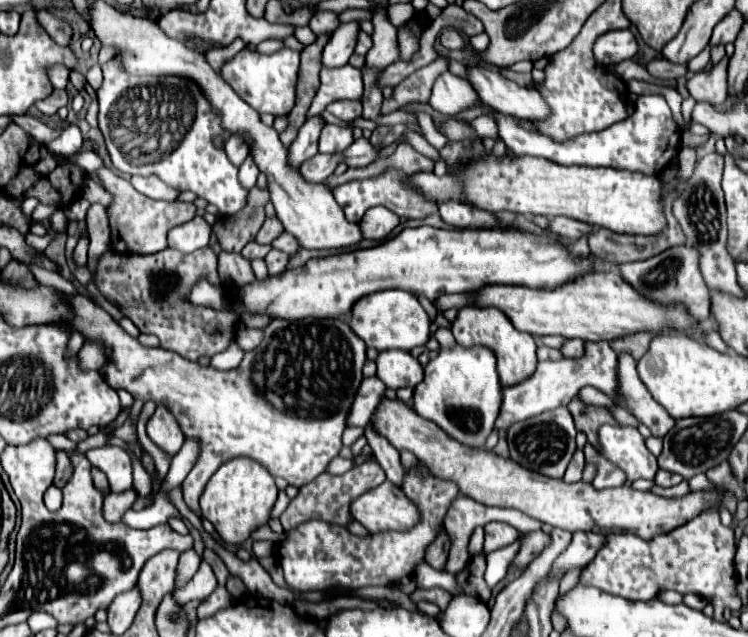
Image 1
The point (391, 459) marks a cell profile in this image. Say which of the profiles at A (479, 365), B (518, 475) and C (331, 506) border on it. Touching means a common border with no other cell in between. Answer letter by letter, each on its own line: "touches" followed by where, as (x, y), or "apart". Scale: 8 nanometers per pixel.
A: apart
B: touches (384, 437)
C: touches (382, 469)

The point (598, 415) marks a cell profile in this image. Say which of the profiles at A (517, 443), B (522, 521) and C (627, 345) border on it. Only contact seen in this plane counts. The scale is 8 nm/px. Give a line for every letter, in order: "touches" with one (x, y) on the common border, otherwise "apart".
A: touches (573, 418)
B: apart
C: apart

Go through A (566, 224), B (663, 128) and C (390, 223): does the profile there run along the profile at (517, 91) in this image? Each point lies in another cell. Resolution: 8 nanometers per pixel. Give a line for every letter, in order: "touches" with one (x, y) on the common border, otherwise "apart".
A: apart
B: touches (508, 114)
C: apart

